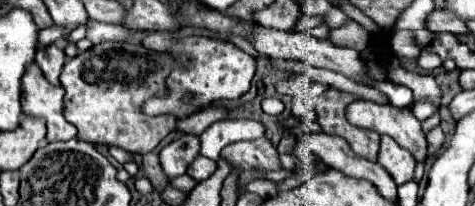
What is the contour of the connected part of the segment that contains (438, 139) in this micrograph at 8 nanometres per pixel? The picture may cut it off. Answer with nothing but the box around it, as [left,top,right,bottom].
[426,126,444,156]

